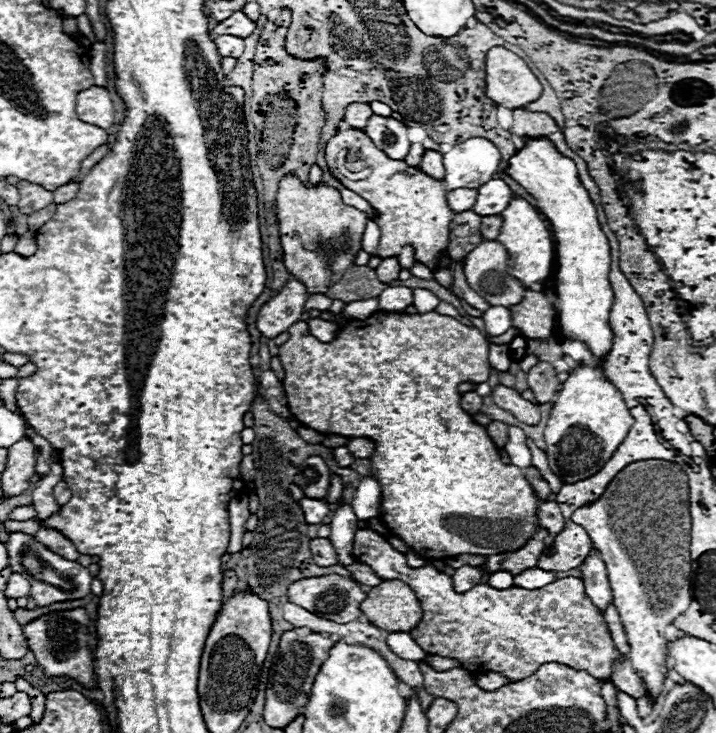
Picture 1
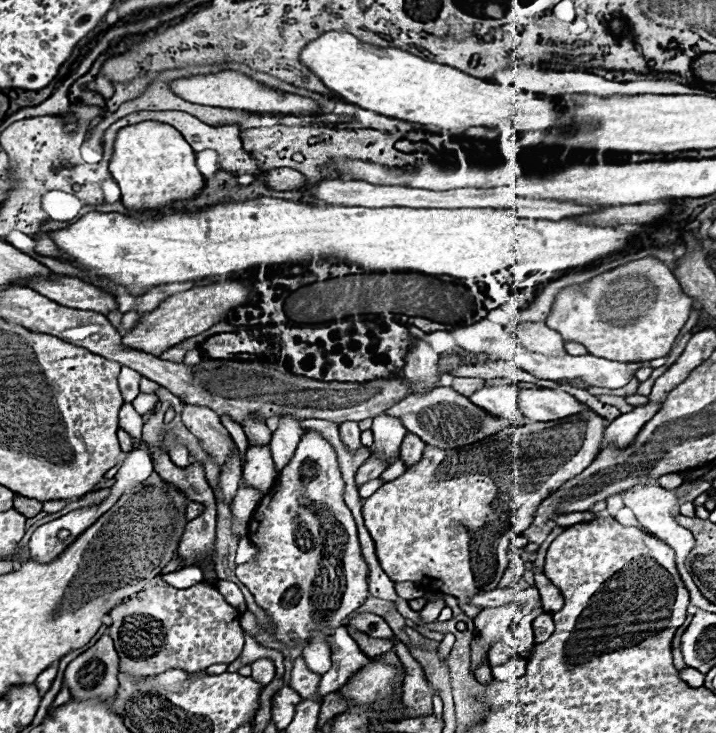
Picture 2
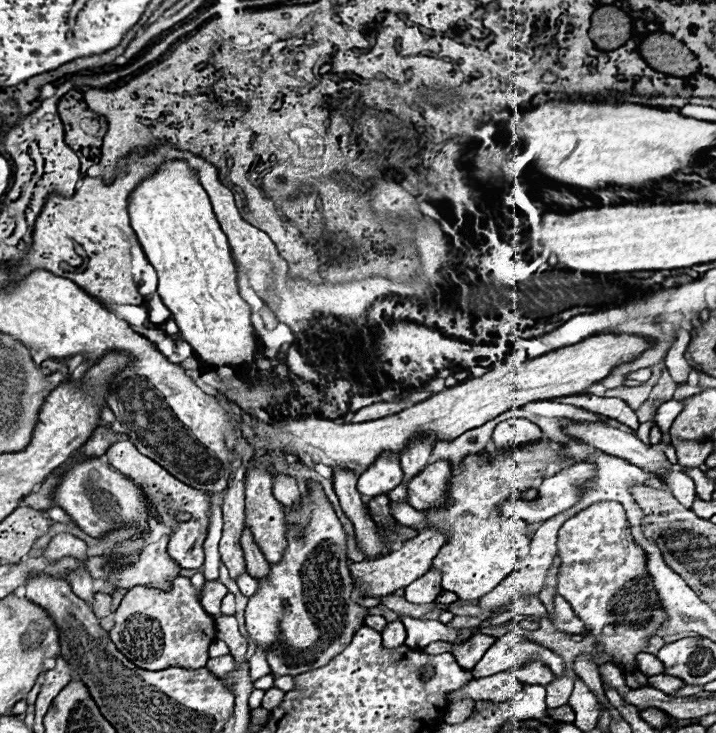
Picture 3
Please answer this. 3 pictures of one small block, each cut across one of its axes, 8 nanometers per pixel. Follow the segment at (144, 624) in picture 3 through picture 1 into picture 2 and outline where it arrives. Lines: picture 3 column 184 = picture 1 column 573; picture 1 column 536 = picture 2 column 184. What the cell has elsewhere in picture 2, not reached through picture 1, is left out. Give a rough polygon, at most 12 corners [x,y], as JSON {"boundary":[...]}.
{"boundary":[[208,582],[116,606],[120,670],[196,672],[242,654],[240,612]]}

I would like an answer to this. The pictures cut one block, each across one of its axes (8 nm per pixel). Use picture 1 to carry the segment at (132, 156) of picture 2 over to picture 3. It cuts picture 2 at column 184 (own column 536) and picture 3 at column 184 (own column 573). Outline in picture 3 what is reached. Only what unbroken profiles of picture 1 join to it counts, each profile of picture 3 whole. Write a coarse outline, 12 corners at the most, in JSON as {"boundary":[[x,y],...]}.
{"boundary":[[160,164],[130,224],[182,338],[254,360],[250,306],[198,172]]}

